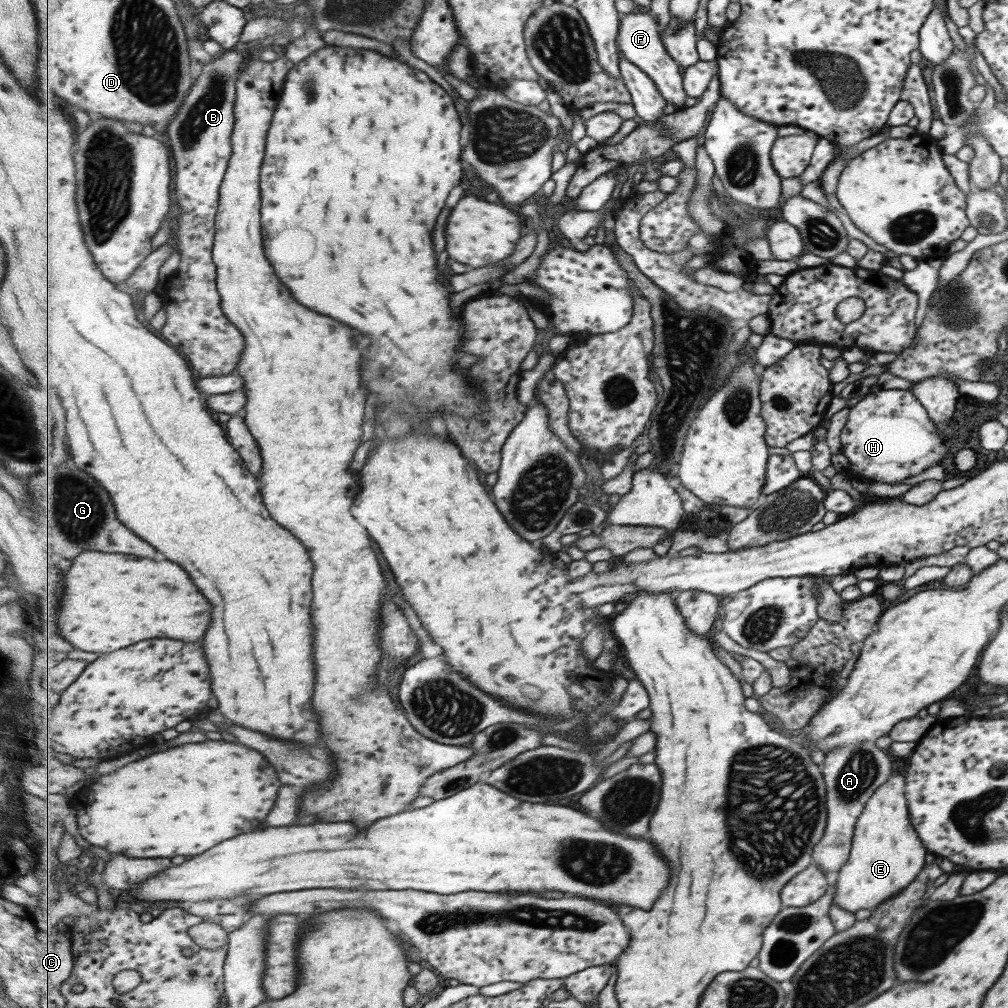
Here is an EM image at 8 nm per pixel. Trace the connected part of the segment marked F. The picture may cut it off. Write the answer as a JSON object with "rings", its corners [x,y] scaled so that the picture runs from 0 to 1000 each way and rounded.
{"rings":[[[643,9],[618,14],[613,47],[616,53],[620,54],[626,62],[635,65],[636,69],[639,69],[651,81],[658,97],[671,104],[670,111],[672,109],[676,110],[676,108],[681,107],[680,99],[682,99],[683,95],[683,91],[679,86],[678,66],[664,54],[657,38],[656,27],[652,21],[648,20],[646,15],[647,13]]]}

